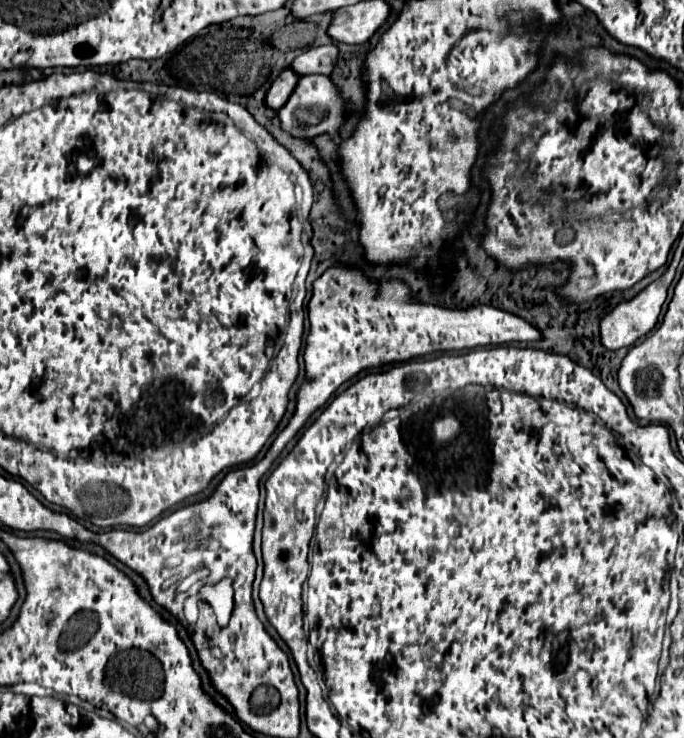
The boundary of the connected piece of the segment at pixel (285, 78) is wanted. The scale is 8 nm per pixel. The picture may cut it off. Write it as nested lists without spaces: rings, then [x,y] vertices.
[[[287,67],[287,69],[273,81],[271,89],[267,91],[267,97],[265,97],[267,107],[271,107],[271,109],[281,109],[281,107],[287,103],[289,95],[293,93],[293,89],[297,87],[297,79],[299,79],[299,75],[297,75],[293,69]]]

